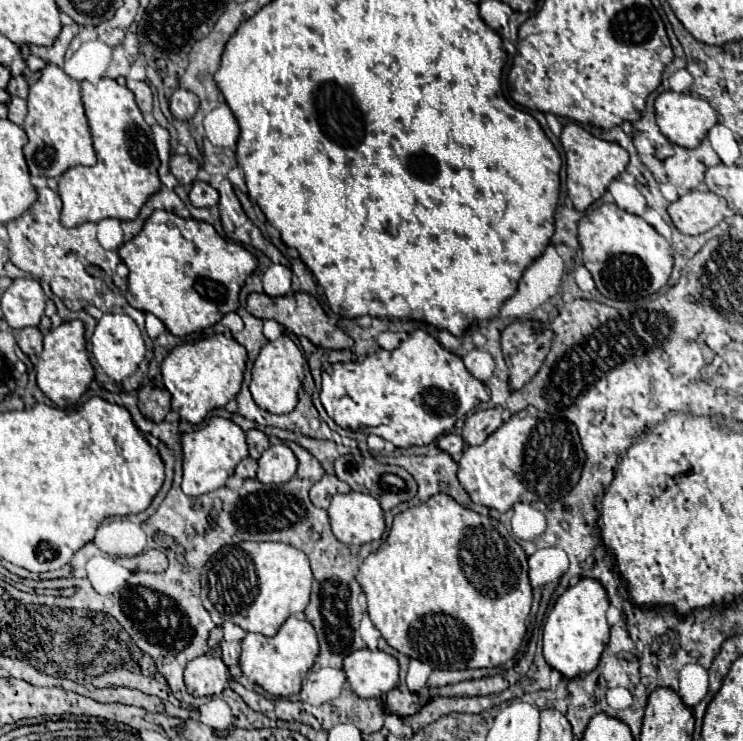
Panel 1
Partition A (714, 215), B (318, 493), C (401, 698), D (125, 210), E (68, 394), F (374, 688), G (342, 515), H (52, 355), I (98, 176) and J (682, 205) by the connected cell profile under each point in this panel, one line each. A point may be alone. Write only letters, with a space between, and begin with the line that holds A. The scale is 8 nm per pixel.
A J
B
C
D I
E H
F
G

